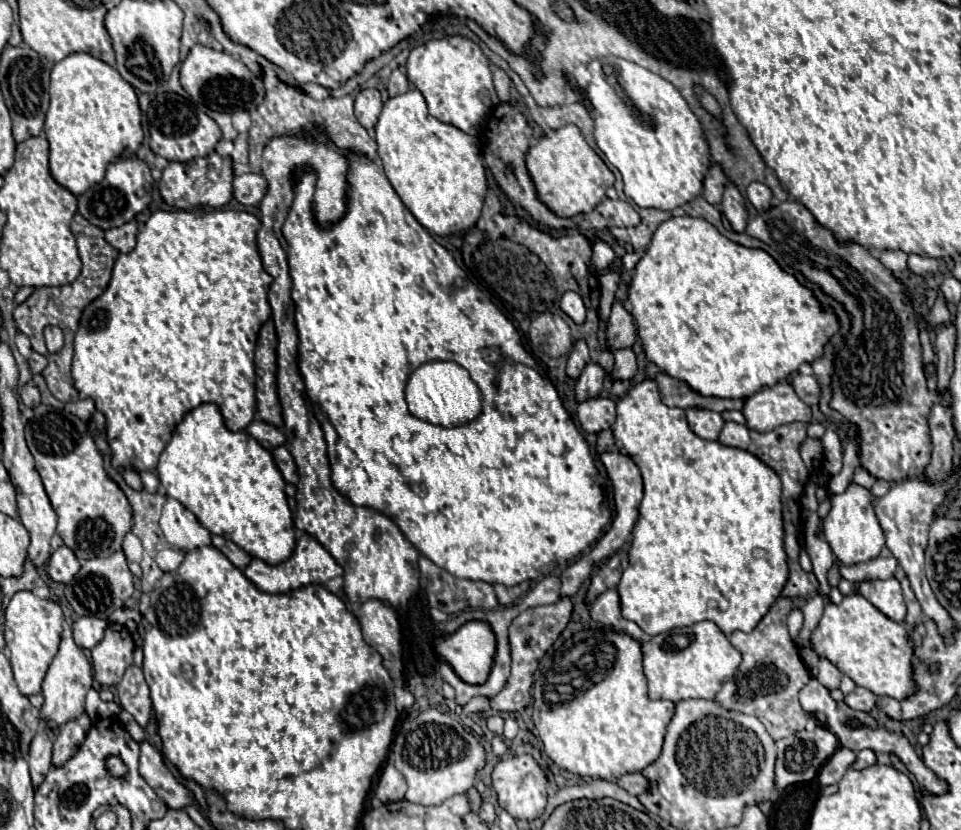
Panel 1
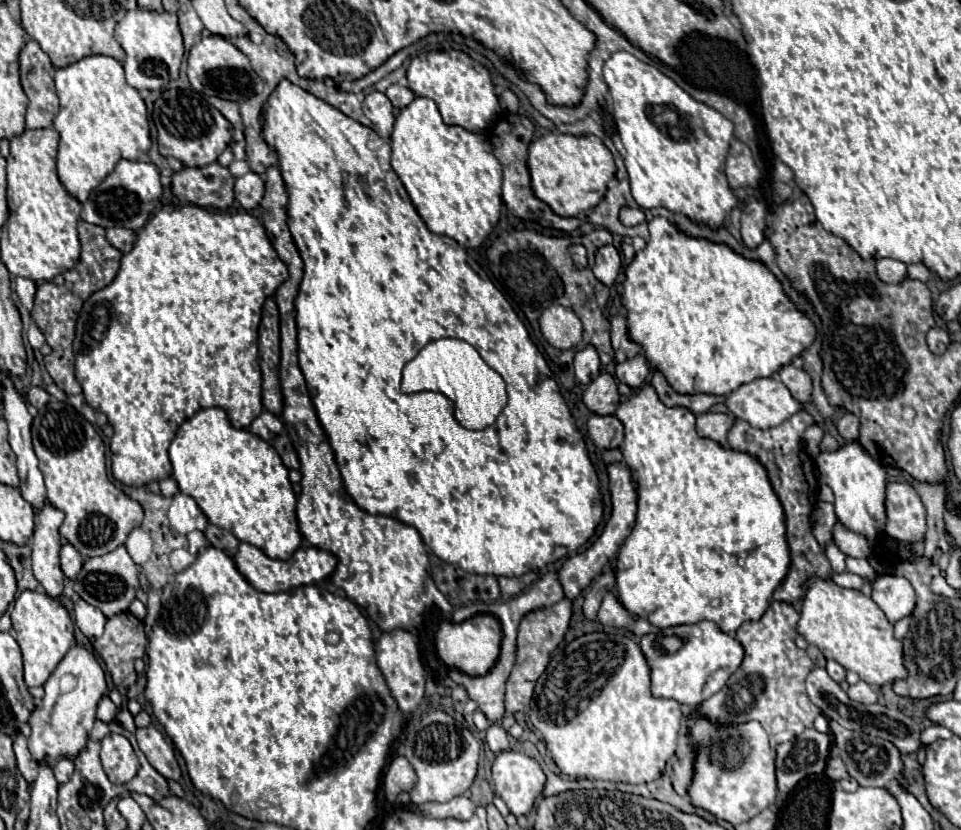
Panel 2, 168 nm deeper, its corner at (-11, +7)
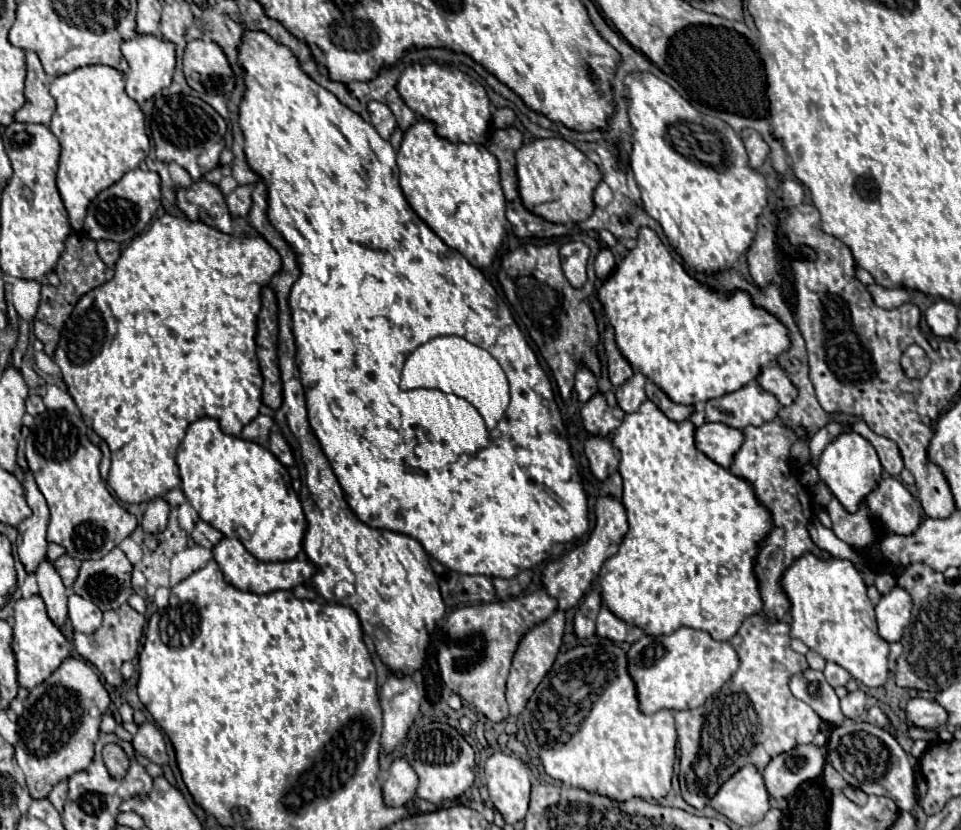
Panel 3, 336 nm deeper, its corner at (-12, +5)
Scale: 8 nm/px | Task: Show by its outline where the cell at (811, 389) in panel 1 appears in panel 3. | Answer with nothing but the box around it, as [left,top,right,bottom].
[757,363,797,407]

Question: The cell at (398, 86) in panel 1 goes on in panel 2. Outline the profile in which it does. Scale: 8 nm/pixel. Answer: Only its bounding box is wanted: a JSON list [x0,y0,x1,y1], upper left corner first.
[386,85,414,109]

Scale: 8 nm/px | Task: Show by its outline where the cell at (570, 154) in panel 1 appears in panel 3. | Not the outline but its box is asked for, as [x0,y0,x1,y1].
[517,139,601,223]

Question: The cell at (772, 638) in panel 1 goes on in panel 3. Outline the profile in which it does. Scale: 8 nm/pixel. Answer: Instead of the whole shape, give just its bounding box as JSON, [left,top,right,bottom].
[675,613,821,809]

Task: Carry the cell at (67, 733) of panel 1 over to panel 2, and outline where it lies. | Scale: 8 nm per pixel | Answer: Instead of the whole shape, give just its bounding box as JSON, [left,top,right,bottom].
[52,759,74,785]

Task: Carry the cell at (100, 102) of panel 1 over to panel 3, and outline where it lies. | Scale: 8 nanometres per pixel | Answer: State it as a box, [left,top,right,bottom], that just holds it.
[49,65,151,233]

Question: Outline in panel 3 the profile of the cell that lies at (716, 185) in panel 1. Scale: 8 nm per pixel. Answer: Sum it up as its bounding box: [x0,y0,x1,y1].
[741,129,769,169]

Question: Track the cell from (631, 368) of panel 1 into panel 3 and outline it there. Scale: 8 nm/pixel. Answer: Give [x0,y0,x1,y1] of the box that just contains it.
[617,373,647,413]

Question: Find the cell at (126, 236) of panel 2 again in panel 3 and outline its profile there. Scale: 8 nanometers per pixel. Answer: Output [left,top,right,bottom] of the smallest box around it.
[97,239,121,265]

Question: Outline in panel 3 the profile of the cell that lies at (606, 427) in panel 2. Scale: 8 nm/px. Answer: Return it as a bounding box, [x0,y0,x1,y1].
[585,435,621,481]

